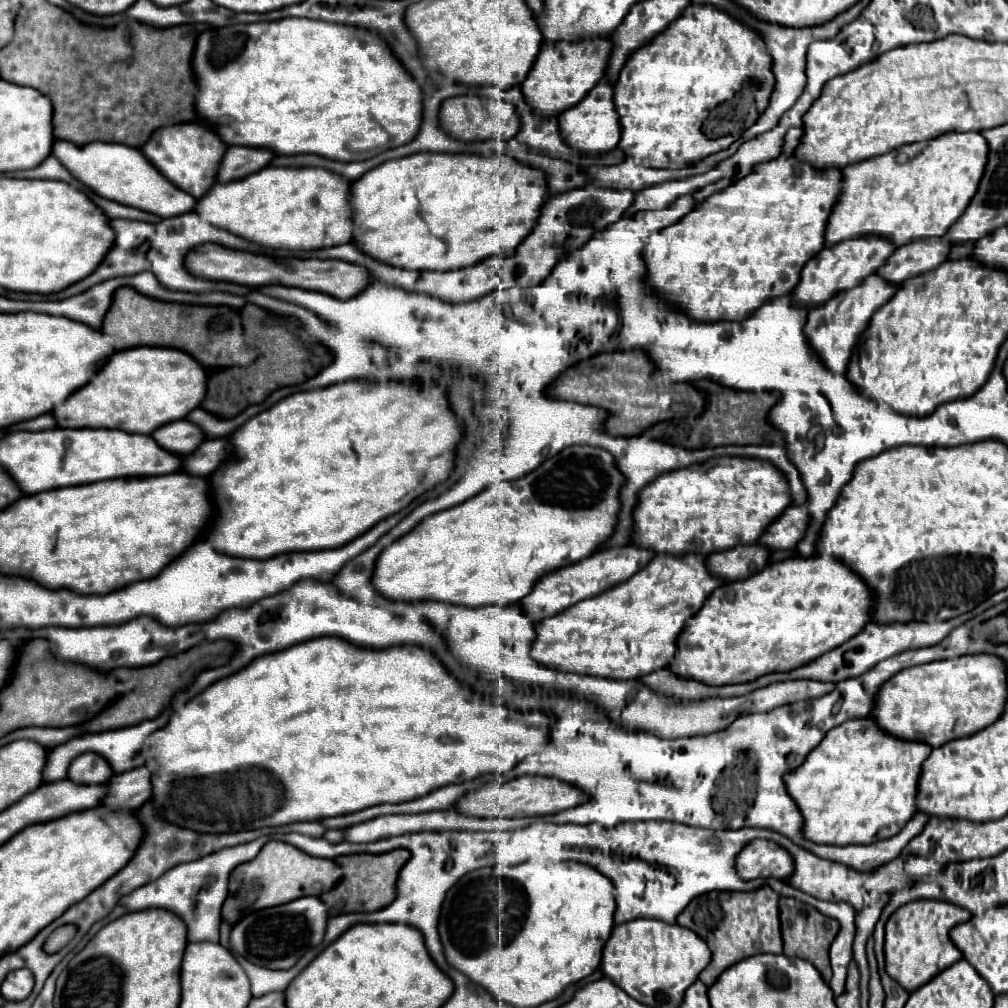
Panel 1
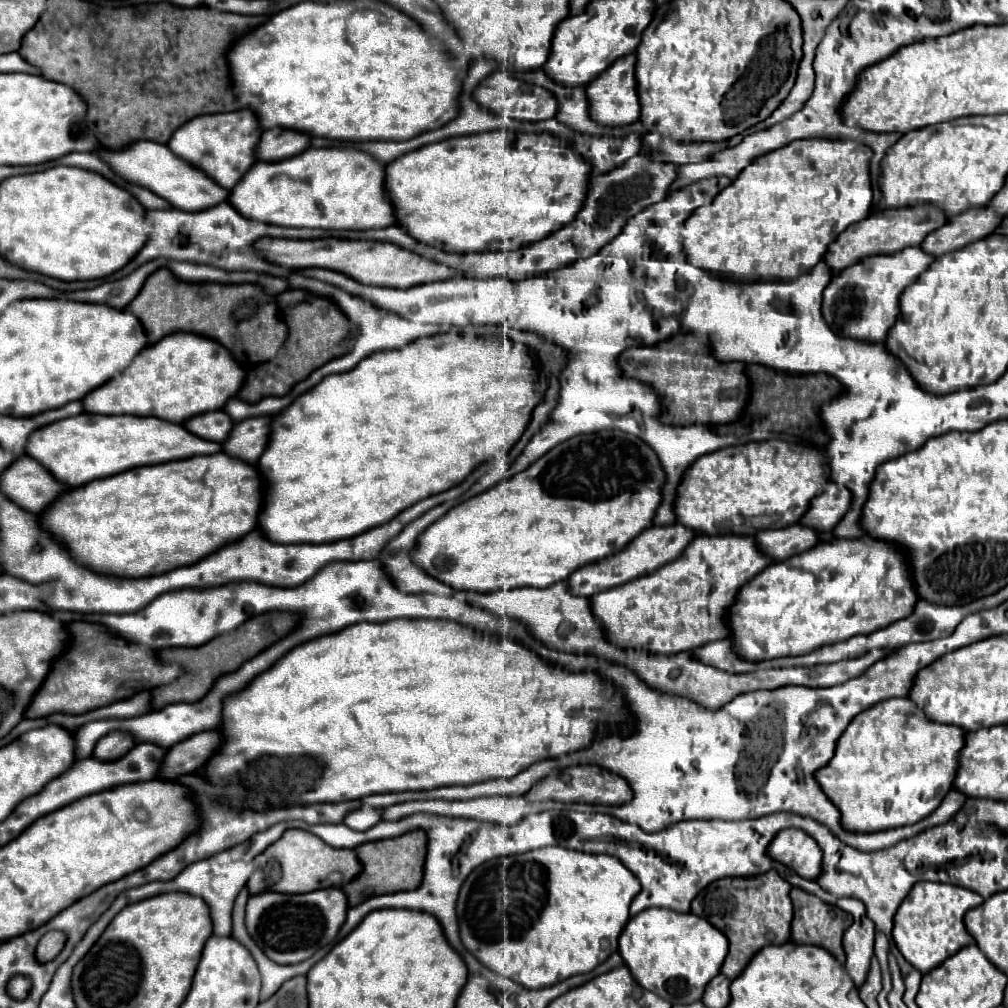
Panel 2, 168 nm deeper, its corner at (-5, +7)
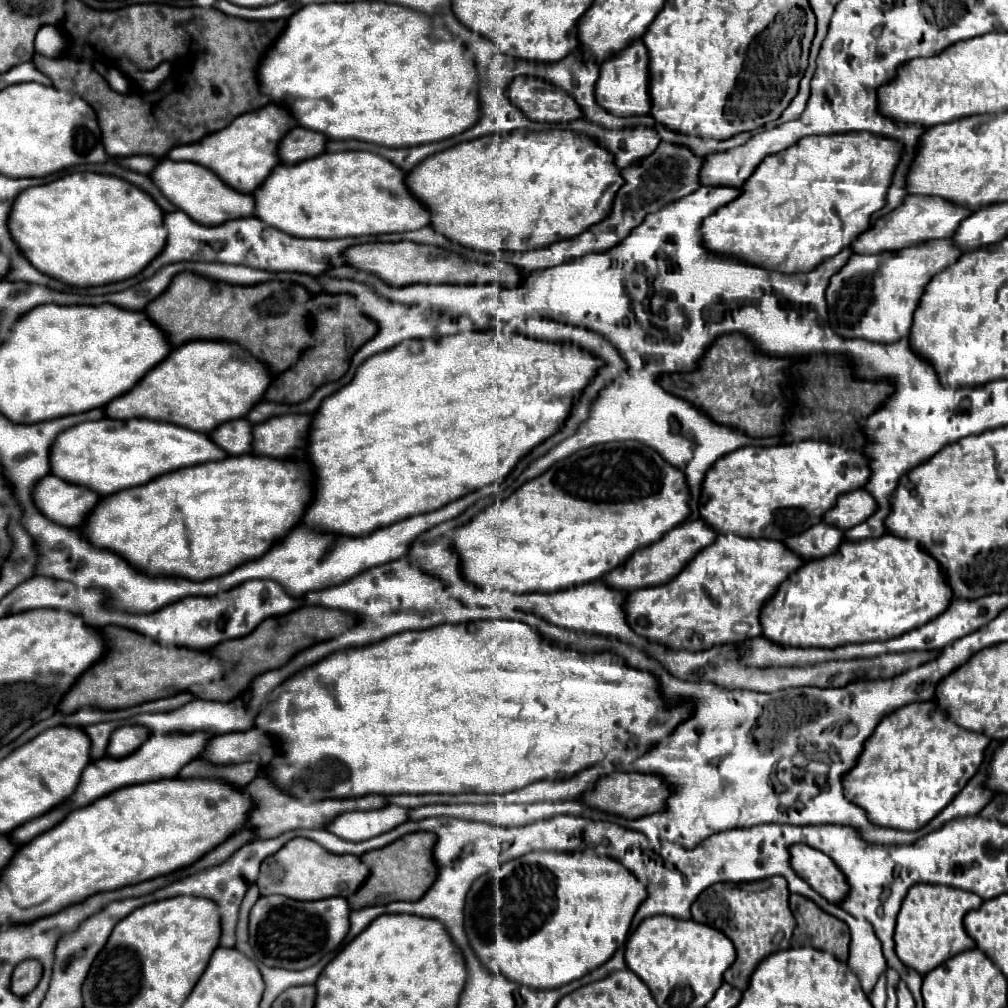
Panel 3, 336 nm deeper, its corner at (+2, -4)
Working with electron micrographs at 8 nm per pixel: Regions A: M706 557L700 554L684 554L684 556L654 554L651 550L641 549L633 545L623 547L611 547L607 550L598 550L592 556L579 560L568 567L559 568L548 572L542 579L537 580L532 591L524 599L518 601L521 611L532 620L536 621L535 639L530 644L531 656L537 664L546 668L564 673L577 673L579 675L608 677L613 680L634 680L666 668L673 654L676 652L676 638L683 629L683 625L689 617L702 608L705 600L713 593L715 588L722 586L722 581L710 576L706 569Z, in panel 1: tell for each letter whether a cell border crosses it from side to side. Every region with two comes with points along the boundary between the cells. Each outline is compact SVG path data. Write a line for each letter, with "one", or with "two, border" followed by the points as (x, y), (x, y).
A: two, border (655, 555), (620, 583), (536, 622)

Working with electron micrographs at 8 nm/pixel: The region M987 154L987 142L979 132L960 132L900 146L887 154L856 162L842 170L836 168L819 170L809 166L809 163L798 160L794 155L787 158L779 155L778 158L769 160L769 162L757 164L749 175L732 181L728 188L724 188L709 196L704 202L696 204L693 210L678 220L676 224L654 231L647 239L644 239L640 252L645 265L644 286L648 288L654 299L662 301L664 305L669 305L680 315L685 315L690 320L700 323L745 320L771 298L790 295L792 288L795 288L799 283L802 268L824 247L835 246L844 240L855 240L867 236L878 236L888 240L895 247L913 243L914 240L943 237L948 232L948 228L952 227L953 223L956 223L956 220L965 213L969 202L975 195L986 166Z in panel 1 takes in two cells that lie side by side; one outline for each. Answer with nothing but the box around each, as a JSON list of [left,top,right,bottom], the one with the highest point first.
[[824,132,987,247],[641,155,842,323]]

